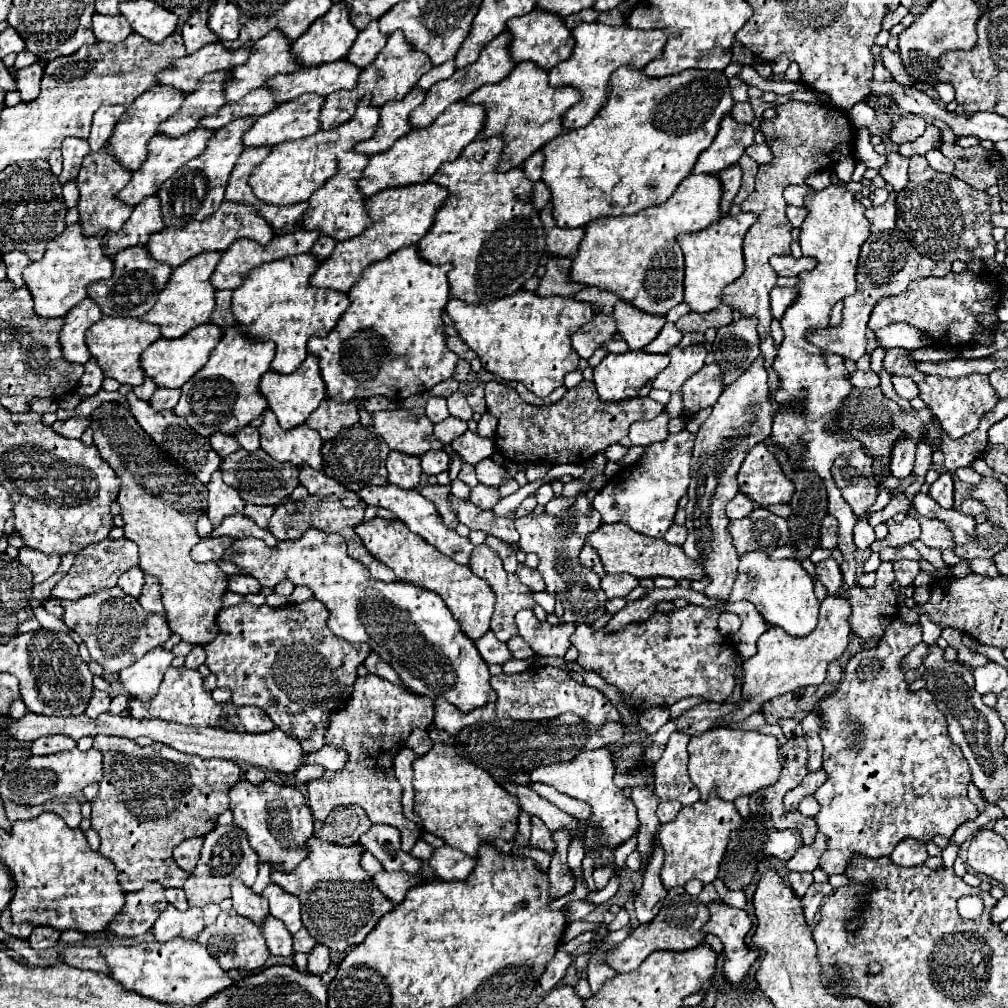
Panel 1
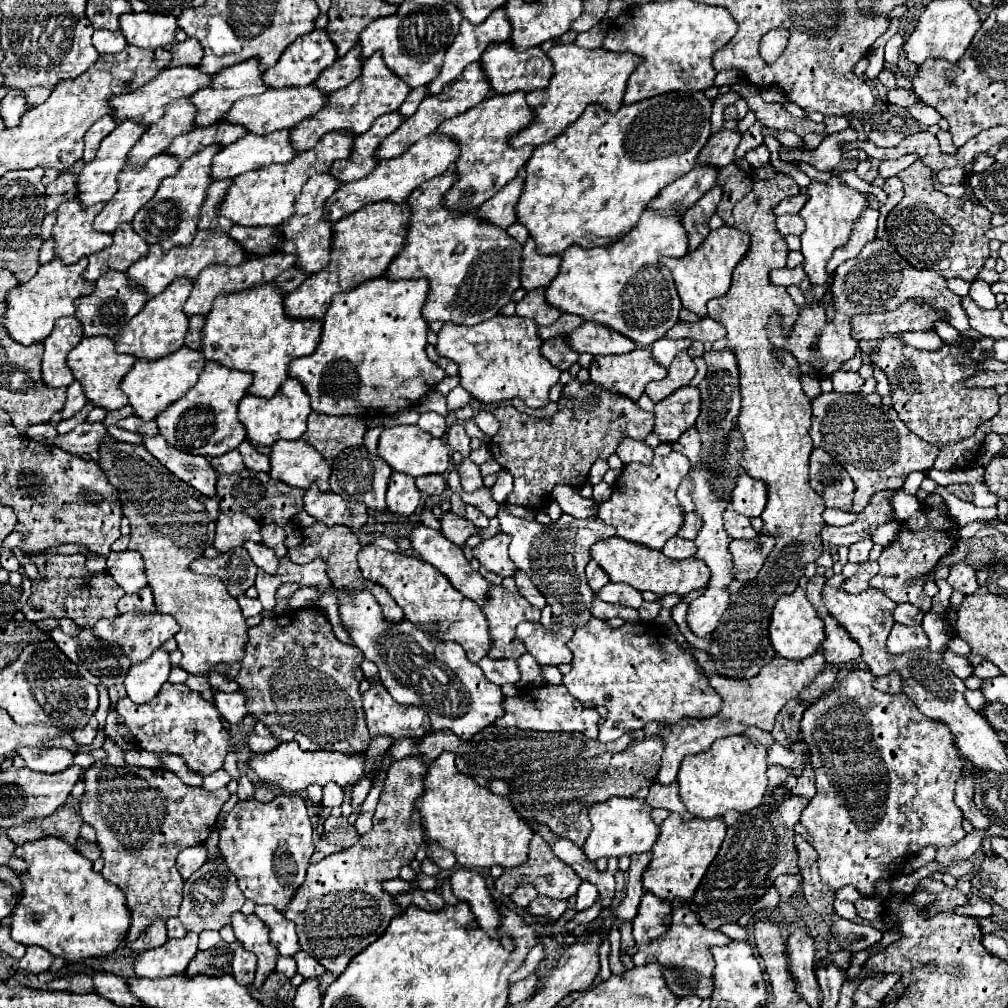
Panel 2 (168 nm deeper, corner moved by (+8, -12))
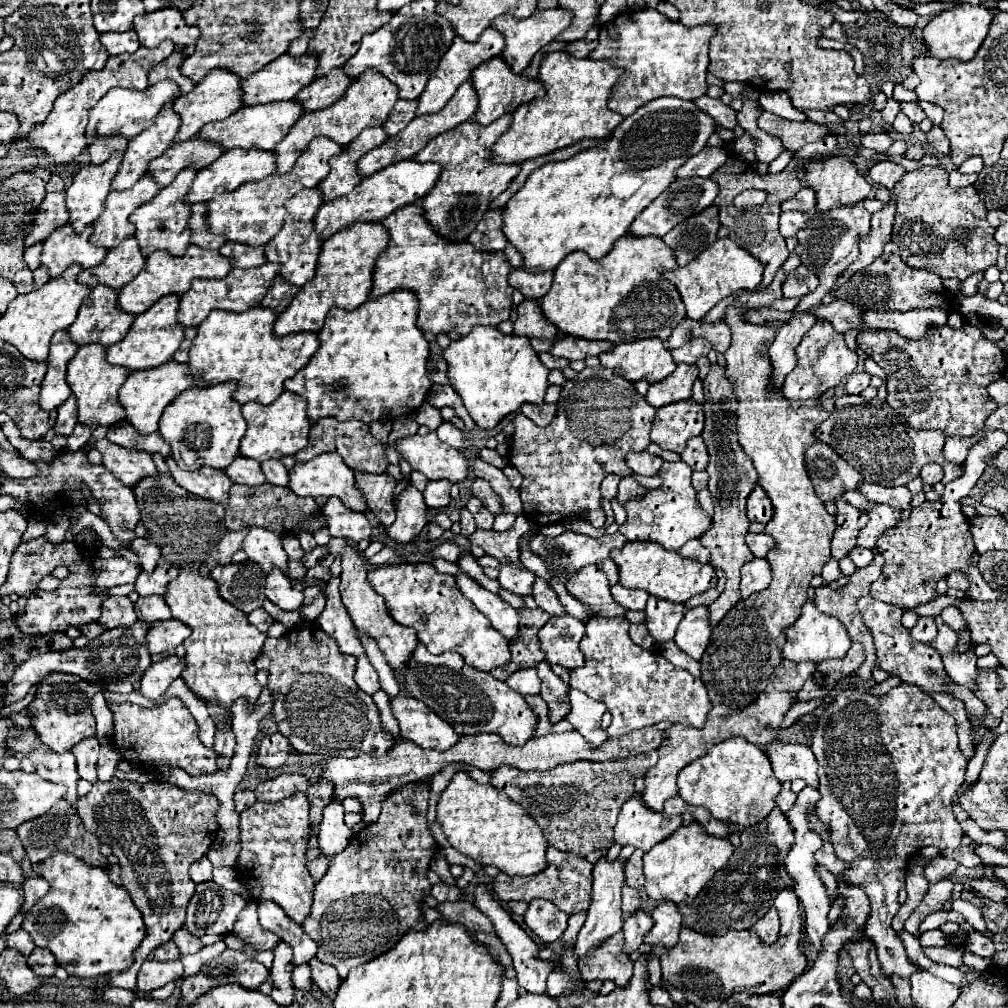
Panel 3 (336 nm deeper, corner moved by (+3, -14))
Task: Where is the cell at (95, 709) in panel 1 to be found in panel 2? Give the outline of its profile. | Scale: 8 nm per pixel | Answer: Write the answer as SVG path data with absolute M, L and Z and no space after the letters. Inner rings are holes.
M90 718L90 722L88 722L84 728L78 728L78 730L72 732L72 740L74 740L78 746L88 746L88 744L92 744L92 740L94 740L94 736L96 736L96 728L98 728L96 720Z

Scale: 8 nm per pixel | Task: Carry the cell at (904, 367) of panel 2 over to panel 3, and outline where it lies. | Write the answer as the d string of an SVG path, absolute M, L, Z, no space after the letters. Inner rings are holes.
M969 324L961 330L943 326L921 340L907 340L895 330L861 330L857 334L857 344L885 370L889 392L887 404L901 412L915 430L941 430L945 436L975 436L983 430L985 420L997 410L997 402L989 398L987 386L1003 378L1007 360L995 342L983 338L983 334Z

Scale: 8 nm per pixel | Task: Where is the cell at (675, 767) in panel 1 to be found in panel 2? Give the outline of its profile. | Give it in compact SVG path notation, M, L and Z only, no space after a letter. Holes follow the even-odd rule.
M654 782L650 786L650 794L646 798L646 802L652 806L652 808L662 808L662 810L668 810L668 812L678 812L684 820L692 820L694 816L688 814L684 802L680 800L678 796L678 784L670 784L670 786L658 786L658 782Z

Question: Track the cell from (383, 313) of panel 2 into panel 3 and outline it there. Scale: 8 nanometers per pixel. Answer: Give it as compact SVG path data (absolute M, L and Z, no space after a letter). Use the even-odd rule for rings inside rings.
M393 290L379 298L369 298L355 310L331 308L325 326L319 332L319 350L313 354L309 364L301 368L293 378L285 380L285 388L303 396L307 400L307 416L311 422L333 416L337 420L361 420L371 424L375 420L395 420L399 416L411 414L419 408L433 382L429 378L429 342L417 328L419 300L415 292Z

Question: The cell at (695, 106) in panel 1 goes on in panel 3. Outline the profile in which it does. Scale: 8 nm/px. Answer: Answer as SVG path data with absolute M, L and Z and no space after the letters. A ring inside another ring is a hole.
M673 96L652 100L627 116L603 144L581 150L563 162L547 162L533 170L525 186L505 206L507 240L523 254L523 266L531 272L555 270L575 250L583 250L591 258L603 258L611 252L617 238L629 230L635 216L675 182L677 168L699 154L713 132L715 120L695 102Z

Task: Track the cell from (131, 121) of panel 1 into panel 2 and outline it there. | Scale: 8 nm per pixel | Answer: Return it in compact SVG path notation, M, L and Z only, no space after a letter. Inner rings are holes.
M120 122L116 128L114 128L114 132L112 134L108 134L104 140L102 140L102 144L100 144L100 150L98 150L98 154L96 154L96 160L92 160L92 162L88 162L82 170L80 170L80 174L78 174L78 182L76 182L76 186L78 186L78 200L80 200L80 204L82 206L94 206L94 204L98 204L98 202L108 202L114 194L116 194L116 178L118 178L118 174L120 174L120 170L124 168L124 164L126 164L126 156L128 156L128 152L132 150L132 146L134 146L134 142L138 142L138 138L144 134L144 126L142 124L136 124L136 122Z

